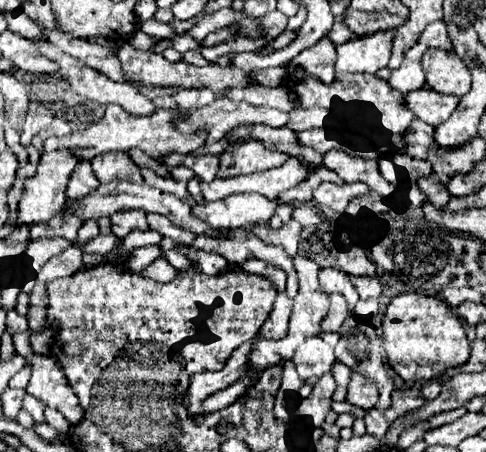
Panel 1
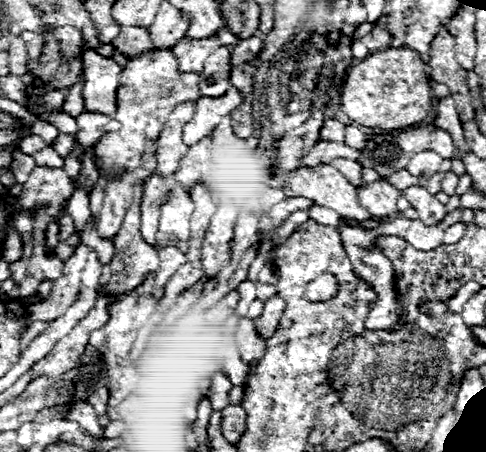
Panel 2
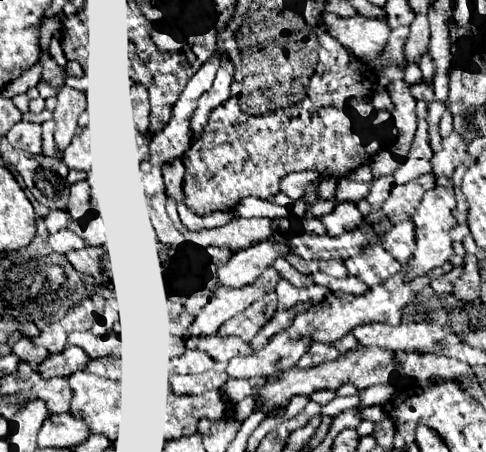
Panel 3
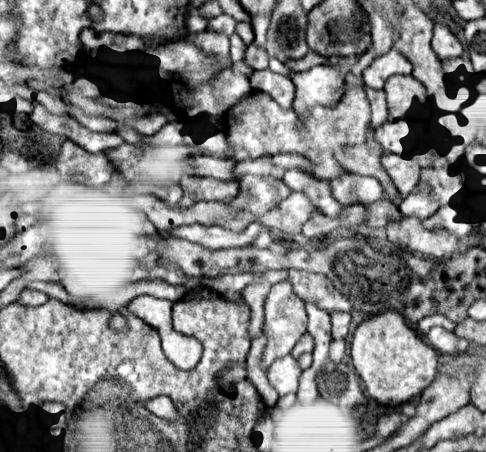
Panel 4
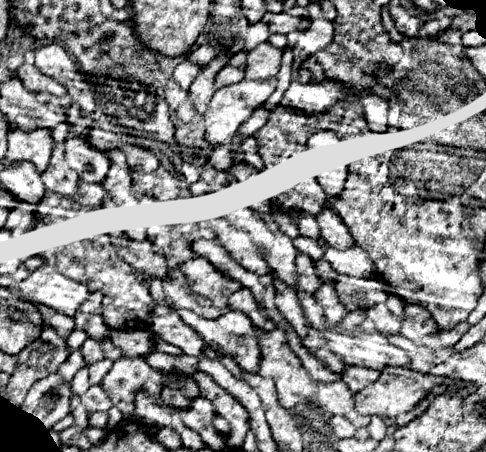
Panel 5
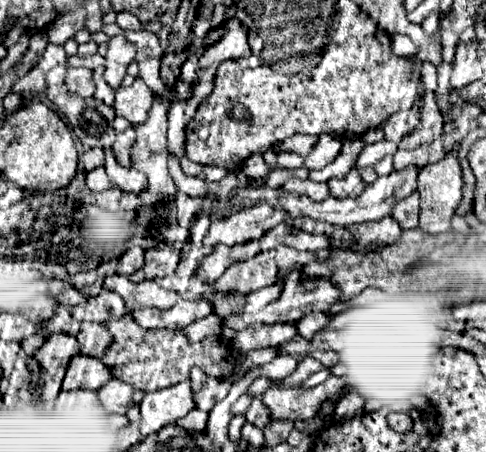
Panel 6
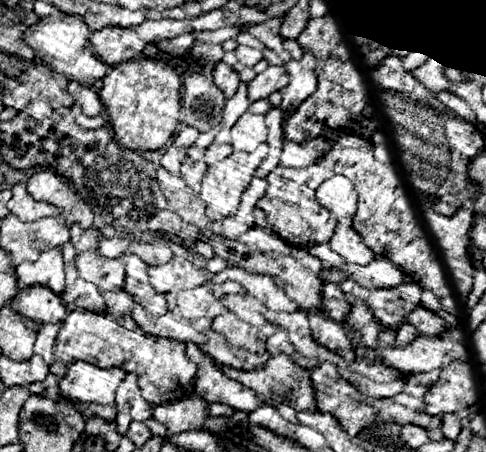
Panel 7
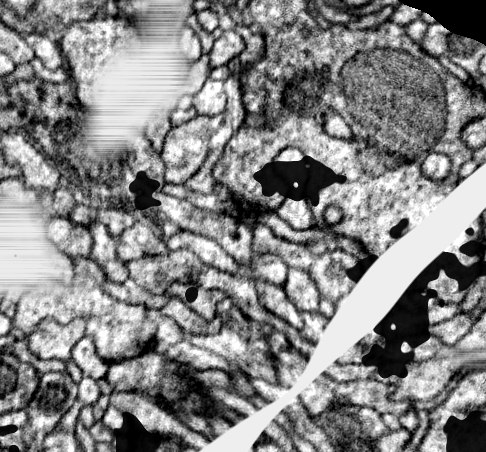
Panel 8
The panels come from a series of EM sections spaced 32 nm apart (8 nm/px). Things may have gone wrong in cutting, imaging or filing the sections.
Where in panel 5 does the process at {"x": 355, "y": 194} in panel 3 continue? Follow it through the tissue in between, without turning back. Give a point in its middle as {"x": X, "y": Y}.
{"x": 386, "y": 320}

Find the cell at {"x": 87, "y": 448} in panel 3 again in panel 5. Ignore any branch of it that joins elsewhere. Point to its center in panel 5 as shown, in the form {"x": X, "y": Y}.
{"x": 20, "y": 217}

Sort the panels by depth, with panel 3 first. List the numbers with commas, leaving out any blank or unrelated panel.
3, 1, 6, 2, 5, 7, 4, 8

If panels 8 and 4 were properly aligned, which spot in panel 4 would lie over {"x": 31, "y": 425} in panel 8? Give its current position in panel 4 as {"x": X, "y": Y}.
{"x": 293, "y": 0}

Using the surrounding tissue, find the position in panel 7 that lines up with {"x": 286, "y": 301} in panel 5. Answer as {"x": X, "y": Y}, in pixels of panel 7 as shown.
{"x": 324, "y": 332}

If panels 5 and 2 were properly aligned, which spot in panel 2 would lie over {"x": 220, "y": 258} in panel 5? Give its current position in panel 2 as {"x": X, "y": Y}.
{"x": 200, "y": 220}

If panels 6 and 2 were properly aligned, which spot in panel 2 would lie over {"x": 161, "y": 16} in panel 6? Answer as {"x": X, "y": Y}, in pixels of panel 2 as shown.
{"x": 445, "y": 265}

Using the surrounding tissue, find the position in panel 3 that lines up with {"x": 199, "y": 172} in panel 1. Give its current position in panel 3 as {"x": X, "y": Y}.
{"x": 291, "y": 290}

